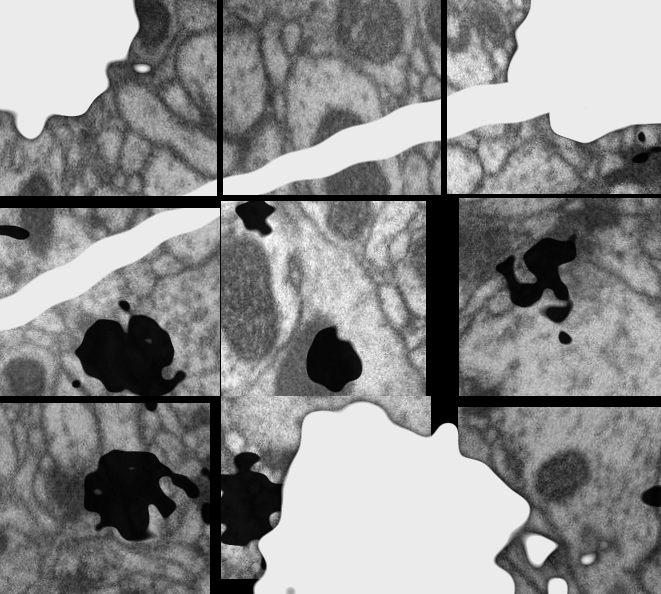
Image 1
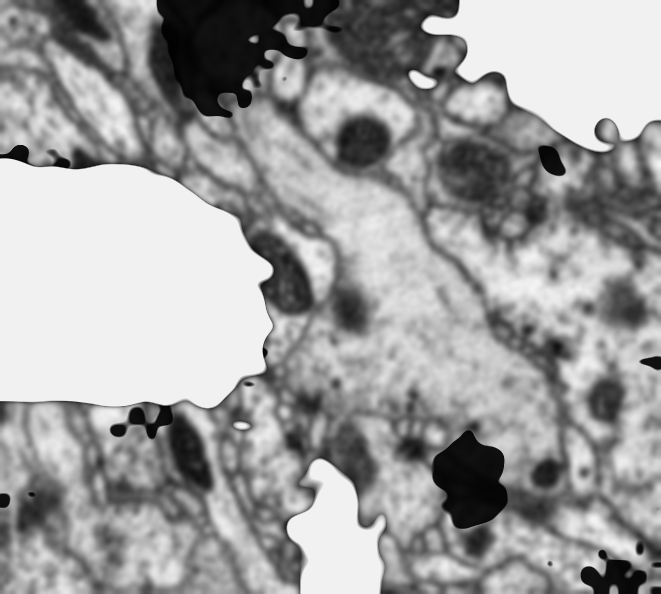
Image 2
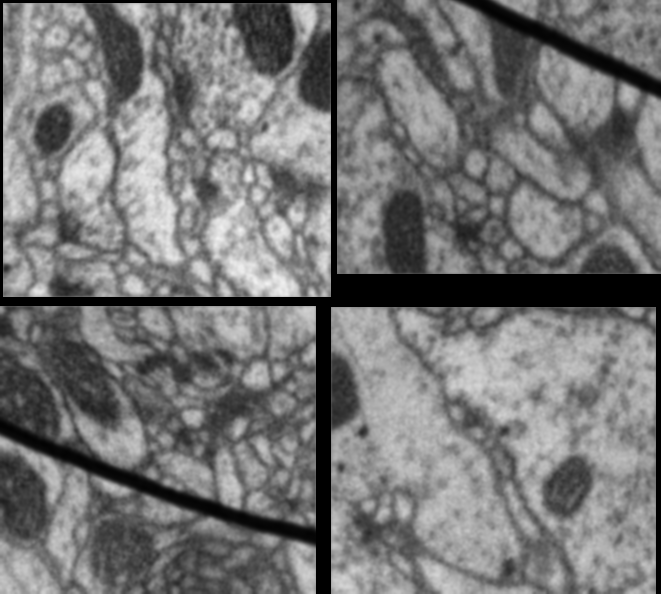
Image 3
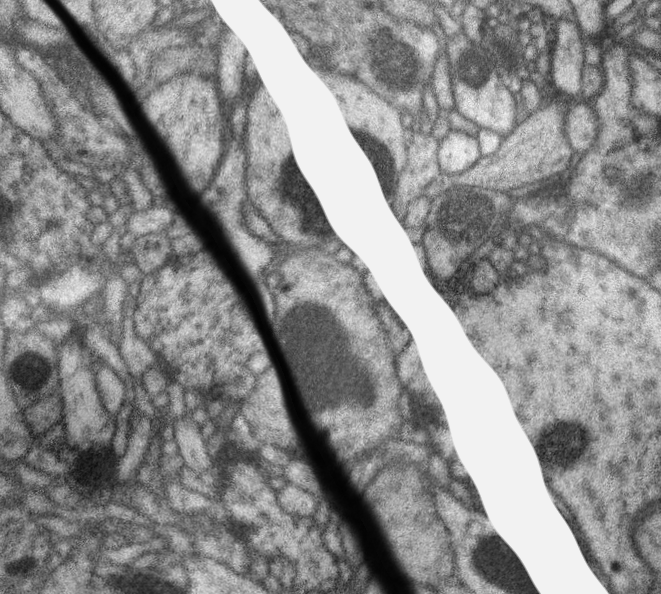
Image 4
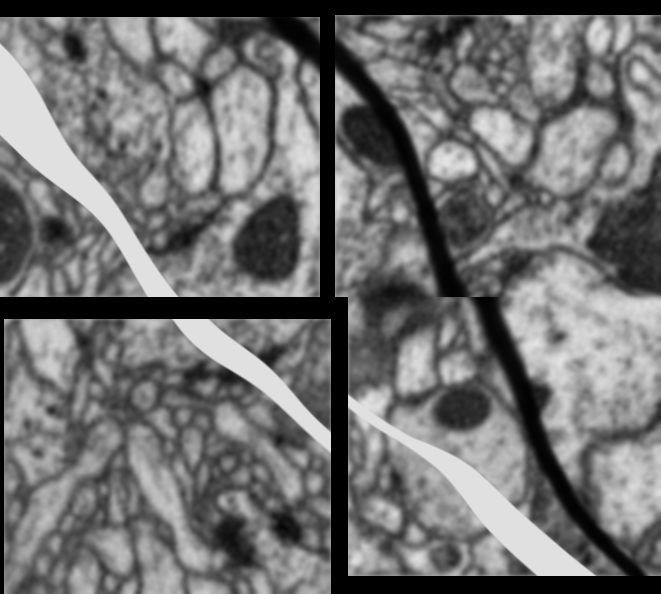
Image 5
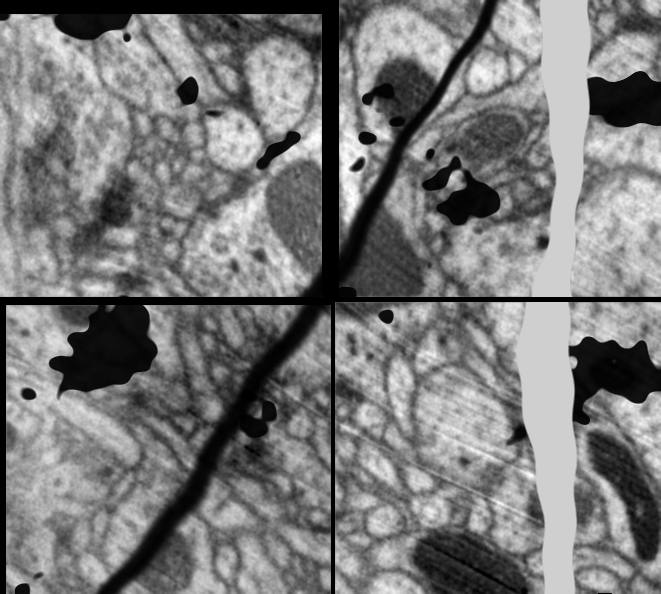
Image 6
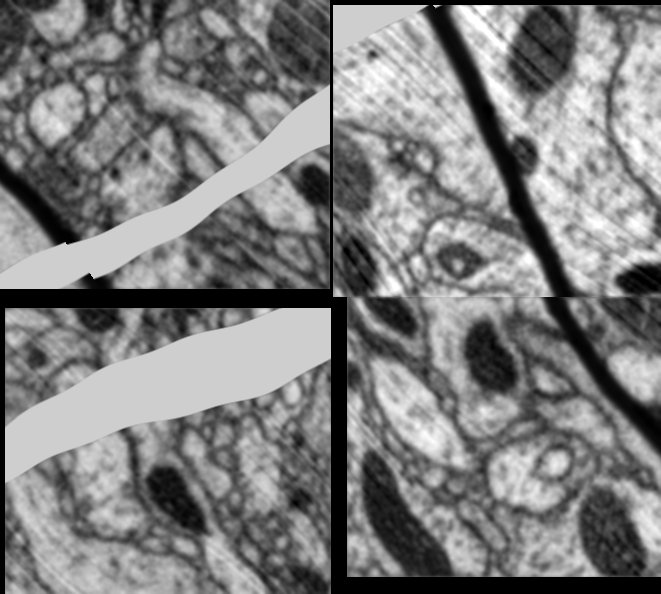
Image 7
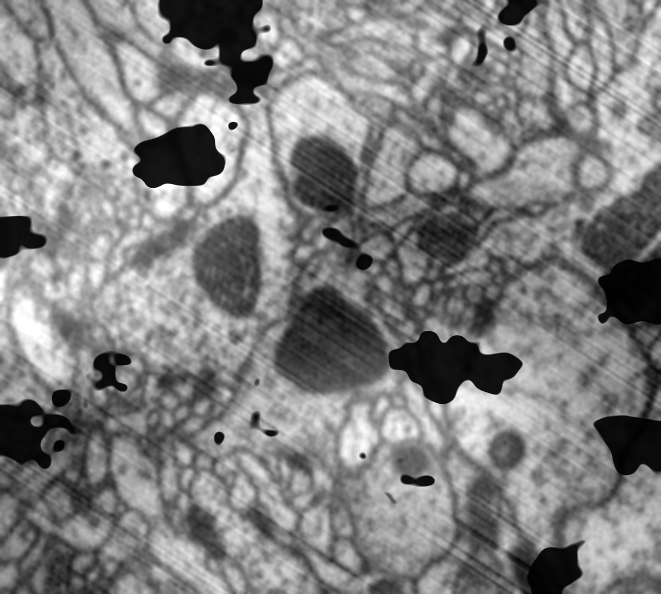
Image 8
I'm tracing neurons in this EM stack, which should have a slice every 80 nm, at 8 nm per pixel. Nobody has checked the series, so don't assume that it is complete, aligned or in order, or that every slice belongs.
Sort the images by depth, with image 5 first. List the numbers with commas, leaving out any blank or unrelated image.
5, 8, 6, 4, 1, 3, 2, 7

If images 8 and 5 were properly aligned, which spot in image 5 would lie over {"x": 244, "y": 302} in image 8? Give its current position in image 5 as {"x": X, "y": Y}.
{"x": 283, "y": 283}

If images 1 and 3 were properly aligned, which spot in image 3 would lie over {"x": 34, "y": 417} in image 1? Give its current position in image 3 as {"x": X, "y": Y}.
{"x": 58, "y": 162}

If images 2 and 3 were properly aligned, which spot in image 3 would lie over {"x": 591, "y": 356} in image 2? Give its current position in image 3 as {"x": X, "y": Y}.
{"x": 557, "y": 444}

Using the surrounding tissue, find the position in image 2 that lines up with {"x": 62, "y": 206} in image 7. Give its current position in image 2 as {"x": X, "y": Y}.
{"x": 486, "y": 184}

